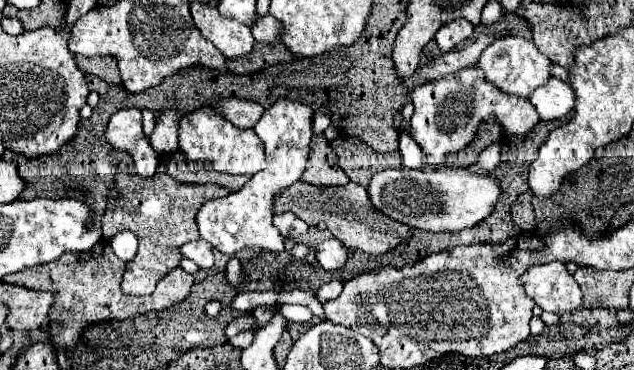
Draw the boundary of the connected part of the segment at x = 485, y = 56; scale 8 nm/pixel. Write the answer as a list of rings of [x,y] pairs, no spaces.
[[[518,36],[498,38],[482,52],[476,66],[484,72],[484,78],[496,84],[496,88],[500,88],[504,94],[514,94],[522,98],[530,98],[530,94],[538,86],[546,84],[552,78],[552,60],[548,56],[542,56],[532,38],[518,38]]]

